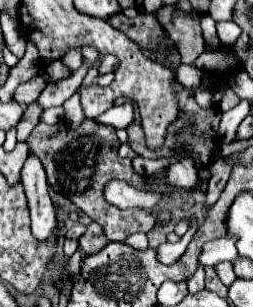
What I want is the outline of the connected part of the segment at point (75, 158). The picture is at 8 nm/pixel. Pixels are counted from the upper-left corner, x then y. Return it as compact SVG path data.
M88 117L76 129L70 129L64 121L60 121L56 125L38 123L26 143L30 147L30 153L40 157L40 161L46 169L46 175L48 175L48 183L54 187L54 191L66 195L92 221L96 221L104 229L104 233L110 241L124 241L128 235L132 235L136 231L148 233L154 227L154 217L152 217L150 209L134 207L128 211L120 211L104 199L104 187L112 179L126 181L134 189L146 191L146 177L142 177L140 173L134 171L130 159L118 157L120 141L116 137L114 127L100 125Z

